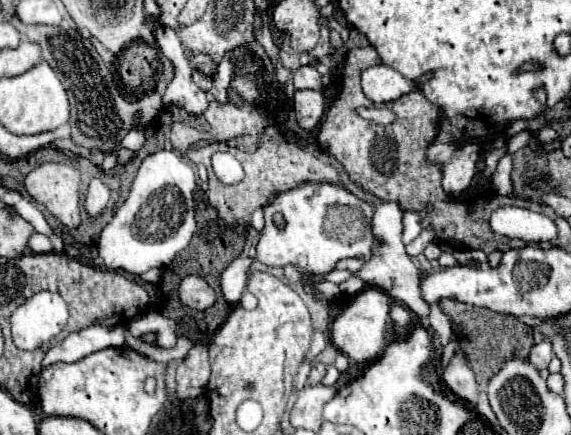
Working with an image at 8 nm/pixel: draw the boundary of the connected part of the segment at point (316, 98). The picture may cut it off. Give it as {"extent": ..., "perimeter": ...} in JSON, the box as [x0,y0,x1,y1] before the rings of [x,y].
{"extent":[295,91,323,131],"perimeter":[[[307,91],[307,93],[295,93],[295,117],[297,123],[305,129],[311,131],[321,115],[323,115],[323,93],[319,91]]]}

